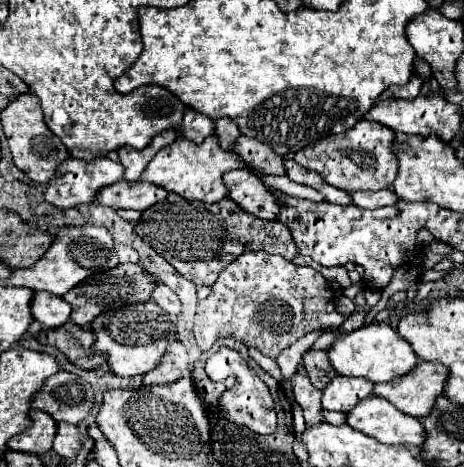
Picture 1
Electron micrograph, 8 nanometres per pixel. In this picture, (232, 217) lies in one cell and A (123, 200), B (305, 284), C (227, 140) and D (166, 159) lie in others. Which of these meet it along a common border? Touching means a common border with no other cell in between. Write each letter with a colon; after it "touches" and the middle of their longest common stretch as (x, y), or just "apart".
A: touches (156, 203)
B: touches (246, 251)
C: apart
D: touches (195, 200)

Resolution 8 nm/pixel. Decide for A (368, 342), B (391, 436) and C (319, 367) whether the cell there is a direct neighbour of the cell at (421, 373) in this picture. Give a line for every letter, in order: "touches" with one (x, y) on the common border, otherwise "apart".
A: touches (399, 377)
B: touches (395, 406)
C: apart

